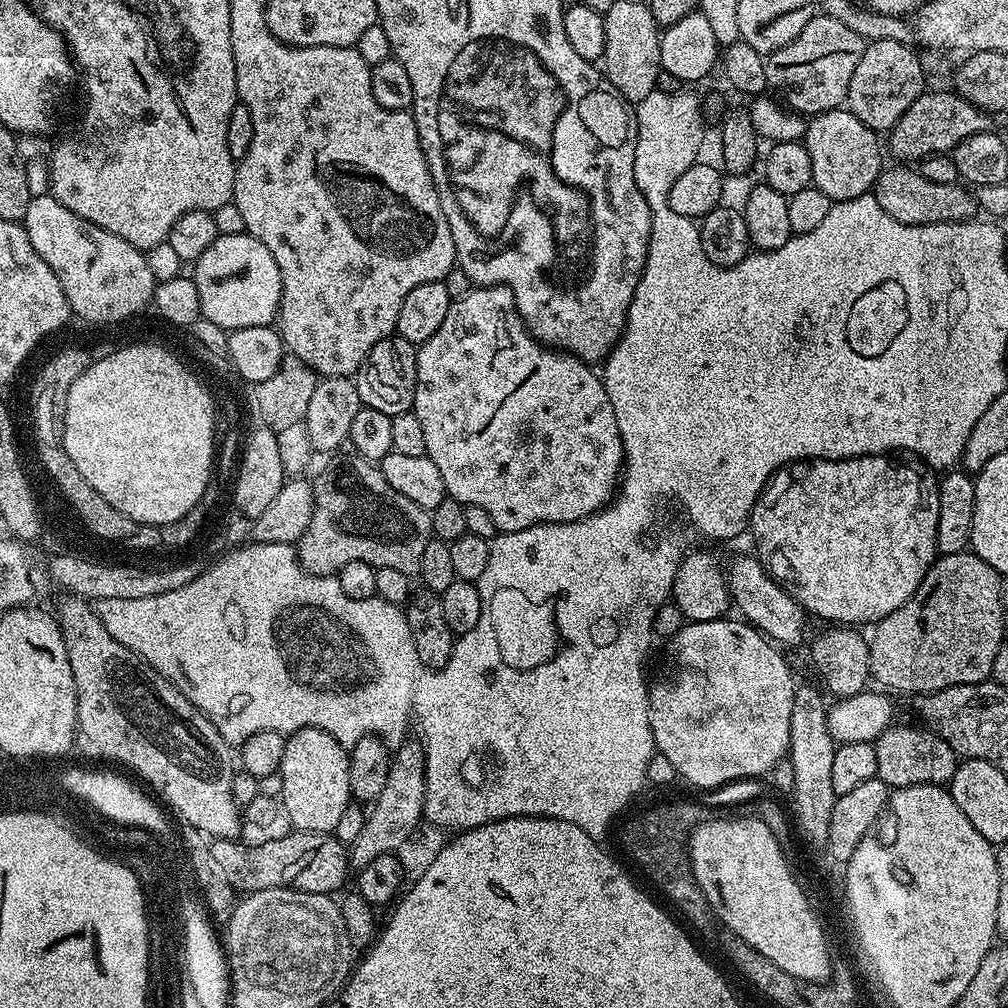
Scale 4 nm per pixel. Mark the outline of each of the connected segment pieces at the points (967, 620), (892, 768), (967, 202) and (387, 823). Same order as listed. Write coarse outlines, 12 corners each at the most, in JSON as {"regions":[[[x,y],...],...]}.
{"regions":[[[937,555],[871,629],[871,679],[927,694],[989,679],[1001,573]],[[899,724],[874,741],[876,779],[892,790],[947,785],[954,749]],[[912,166],[885,167],[878,206],[907,224],[959,224],[977,215],[959,183]],[[424,745],[395,749],[351,867],[399,853],[424,820]]]}

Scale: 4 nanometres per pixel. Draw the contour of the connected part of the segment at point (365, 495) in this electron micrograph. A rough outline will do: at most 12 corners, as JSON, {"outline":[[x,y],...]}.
{"outline":[[355,454],[311,481],[300,565],[419,573],[429,509]]}

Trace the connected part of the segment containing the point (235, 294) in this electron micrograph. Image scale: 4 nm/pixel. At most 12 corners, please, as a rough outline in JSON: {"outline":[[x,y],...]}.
{"outline":[[217,235],[194,261],[216,328],[277,319],[282,274],[252,236]]}

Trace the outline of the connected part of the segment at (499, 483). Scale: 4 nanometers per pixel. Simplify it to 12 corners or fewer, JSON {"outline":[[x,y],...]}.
{"outline":[[505,284],[417,347],[449,497],[500,532],[593,516],[624,466],[585,361]]}

